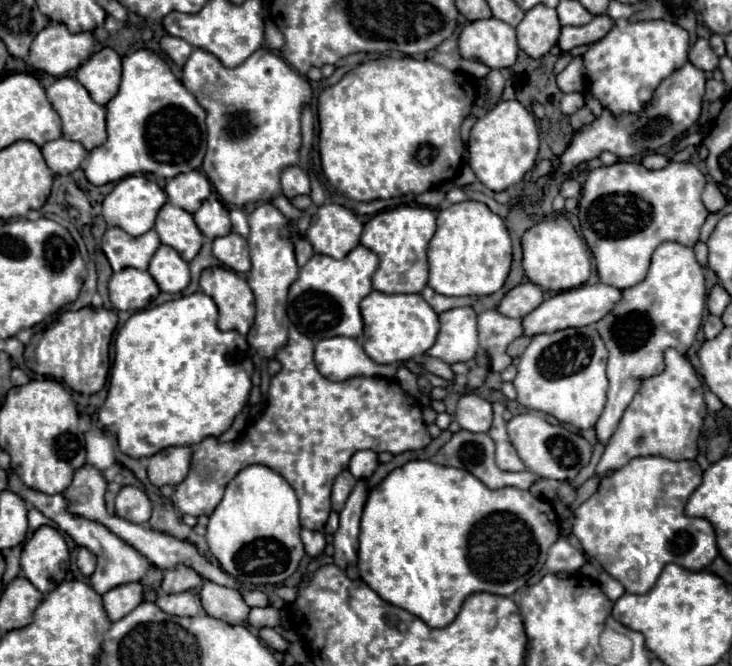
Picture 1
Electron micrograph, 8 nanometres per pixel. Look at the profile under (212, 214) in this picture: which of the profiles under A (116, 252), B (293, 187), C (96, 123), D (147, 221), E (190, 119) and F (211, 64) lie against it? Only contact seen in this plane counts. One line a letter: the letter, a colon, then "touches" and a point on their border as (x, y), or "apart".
A: apart
B: apart
C: apart
D: apart
E: apart
F: touches (221, 199)

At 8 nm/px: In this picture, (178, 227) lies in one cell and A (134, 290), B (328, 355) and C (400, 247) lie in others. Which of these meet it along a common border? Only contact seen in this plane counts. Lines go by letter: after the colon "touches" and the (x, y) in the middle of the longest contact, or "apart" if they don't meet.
A: apart
B: apart
C: apart

